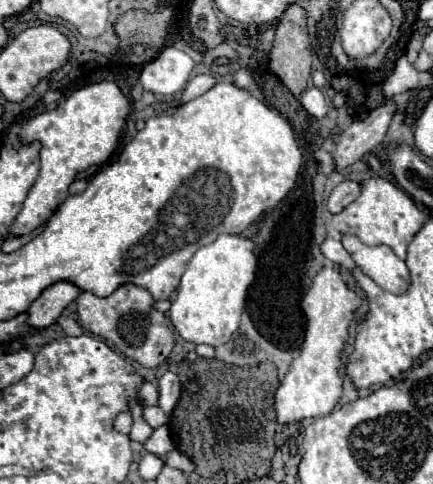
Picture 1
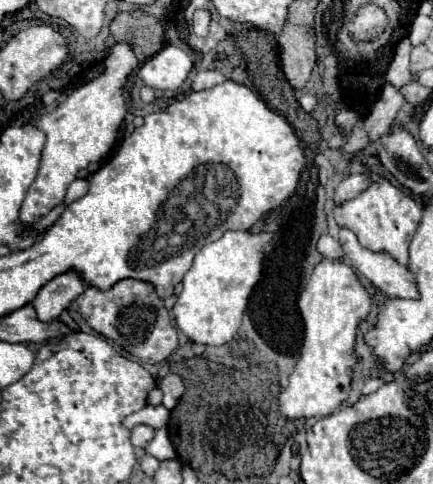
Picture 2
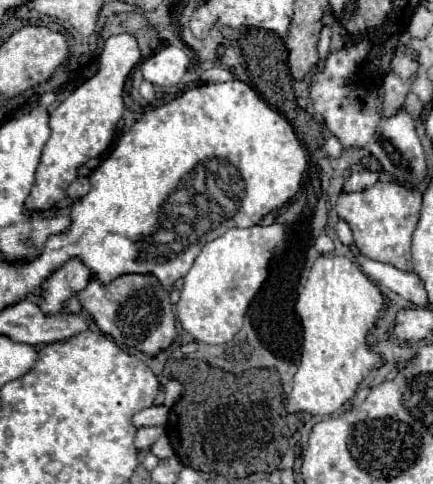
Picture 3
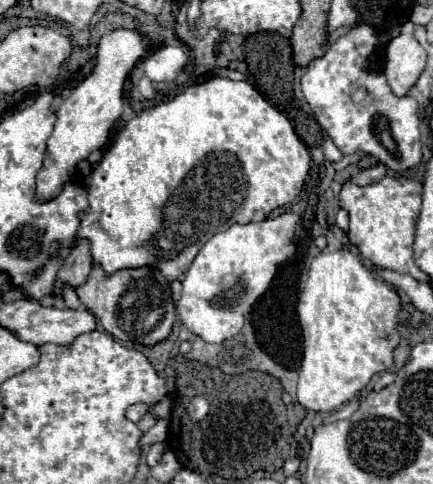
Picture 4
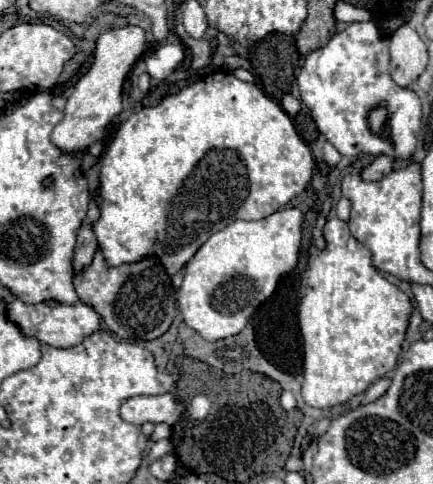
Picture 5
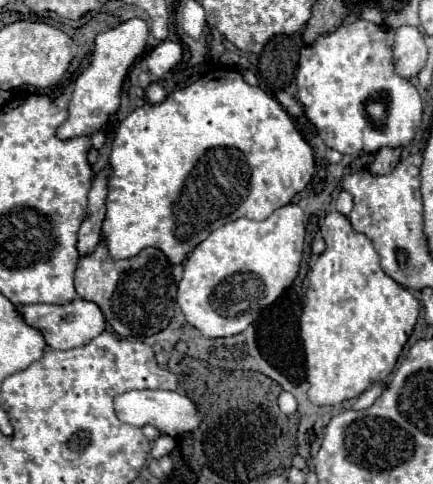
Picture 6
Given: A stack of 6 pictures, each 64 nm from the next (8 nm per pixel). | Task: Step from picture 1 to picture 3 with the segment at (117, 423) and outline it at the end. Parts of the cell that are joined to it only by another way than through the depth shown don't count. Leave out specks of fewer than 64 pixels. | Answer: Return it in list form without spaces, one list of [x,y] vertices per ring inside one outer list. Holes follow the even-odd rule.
[[[148,406],[132,416],[132,424],[136,428],[142,426],[164,426],[168,422],[168,408],[166,406]]]

